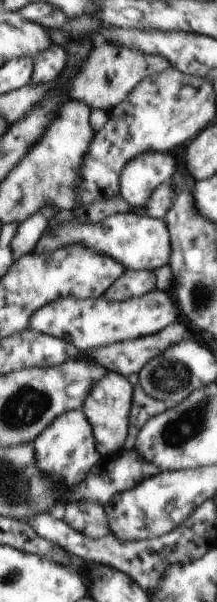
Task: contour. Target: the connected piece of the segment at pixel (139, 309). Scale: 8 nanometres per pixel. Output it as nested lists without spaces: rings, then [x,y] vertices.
[[[154,288],[142,296],[120,302],[110,301],[102,296],[89,299],[58,297],[56,301],[36,310],[29,318],[27,328],[72,343],[79,351],[83,351],[158,333],[172,324],[176,316],[176,306],[168,298],[168,294]]]

